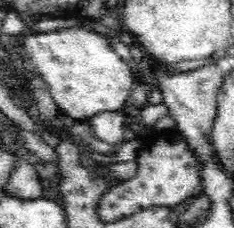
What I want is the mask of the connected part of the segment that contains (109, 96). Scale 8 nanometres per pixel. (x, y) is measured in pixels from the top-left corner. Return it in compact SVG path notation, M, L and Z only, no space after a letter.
M82 26L27 35L22 49L26 52L26 56L30 57L31 63L34 64L39 75L49 86L50 95L57 107L74 122L87 120L102 112L120 111L135 85L131 62L120 57L104 35Z

